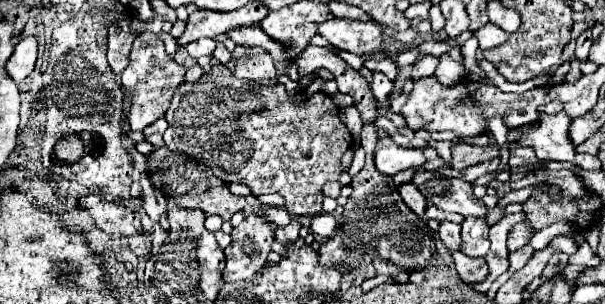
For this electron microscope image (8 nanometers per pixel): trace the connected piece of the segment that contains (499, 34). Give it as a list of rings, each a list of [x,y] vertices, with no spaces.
[[[487,23],[477,31],[477,39],[479,39],[481,49],[489,49],[489,47],[497,47],[497,45],[505,43],[509,39],[509,33],[505,33],[503,29],[499,29],[493,23]]]

